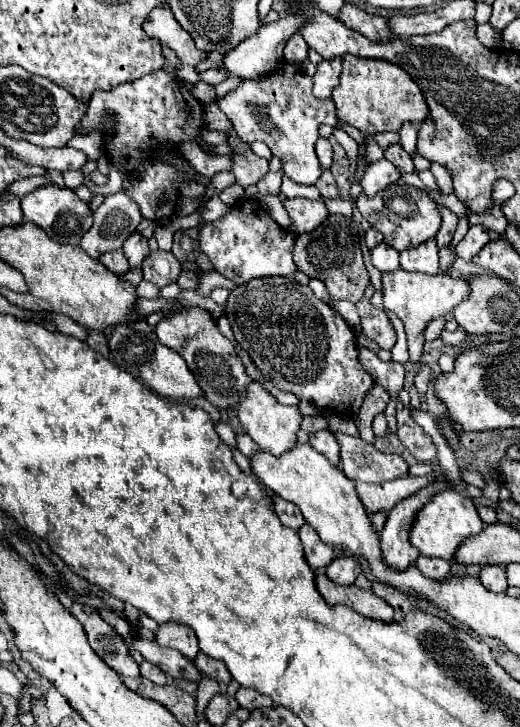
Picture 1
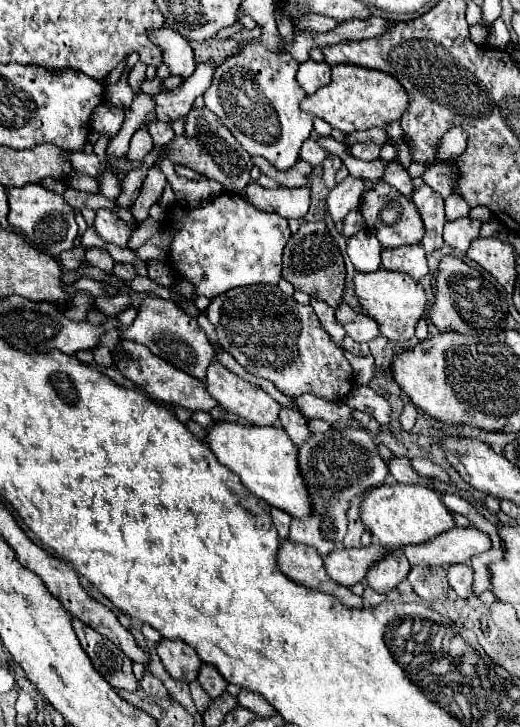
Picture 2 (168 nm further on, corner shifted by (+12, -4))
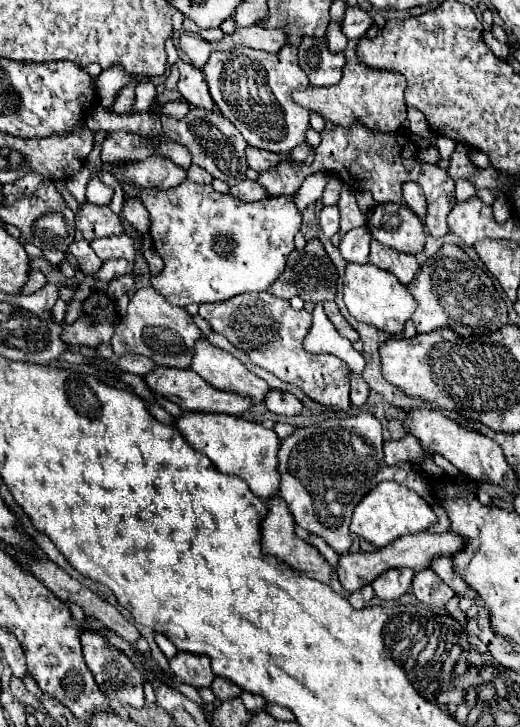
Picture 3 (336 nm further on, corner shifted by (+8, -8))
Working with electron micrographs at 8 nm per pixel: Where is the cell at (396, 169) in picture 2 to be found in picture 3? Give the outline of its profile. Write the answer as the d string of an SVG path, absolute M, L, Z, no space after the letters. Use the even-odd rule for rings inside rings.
M404 182L404 184L402 184L402 192L404 192L404 202L406 202L406 206L424 220L426 200L424 200L422 188L420 188L416 182Z

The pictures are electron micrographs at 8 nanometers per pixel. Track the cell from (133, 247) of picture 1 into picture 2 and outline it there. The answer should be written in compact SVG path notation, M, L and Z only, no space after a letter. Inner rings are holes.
M98 210L94 218L94 232L108 244L116 244L120 248L126 248L126 242L130 238L130 228L124 220L120 220L110 210Z

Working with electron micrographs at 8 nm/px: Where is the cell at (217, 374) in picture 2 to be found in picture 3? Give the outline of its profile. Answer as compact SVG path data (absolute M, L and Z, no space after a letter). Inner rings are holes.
M204 338L196 342L192 370L200 374L210 386L224 392L248 396L254 404L264 404L264 396L270 390L266 380L252 374L240 360L208 344Z

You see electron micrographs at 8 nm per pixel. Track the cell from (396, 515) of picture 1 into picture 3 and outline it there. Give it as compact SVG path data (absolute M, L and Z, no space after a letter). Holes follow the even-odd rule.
M384 572L372 582L372 588L380 600L396 600L410 590L412 578L414 572Z

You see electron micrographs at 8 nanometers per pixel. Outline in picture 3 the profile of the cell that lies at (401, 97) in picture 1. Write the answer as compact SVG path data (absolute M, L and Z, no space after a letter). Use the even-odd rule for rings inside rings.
M348 62L338 84L328 88L306 88L304 92L294 92L292 98L296 104L320 114L332 124L354 124L356 120L360 120L374 132L398 132L402 128L402 122L406 120L404 92L406 80L402 74L374 70L360 62Z

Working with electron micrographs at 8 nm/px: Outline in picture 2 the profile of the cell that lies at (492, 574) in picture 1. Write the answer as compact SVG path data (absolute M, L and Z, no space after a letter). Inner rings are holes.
M452 564L448 566L448 584L460 598L472 596L472 576L474 570L470 564Z

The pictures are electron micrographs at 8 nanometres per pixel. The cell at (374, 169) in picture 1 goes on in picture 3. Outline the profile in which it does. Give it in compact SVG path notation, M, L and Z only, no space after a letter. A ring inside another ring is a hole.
M336 204L334 206L326 206L320 212L320 228L328 238L332 238L340 230L340 210L338 210Z

